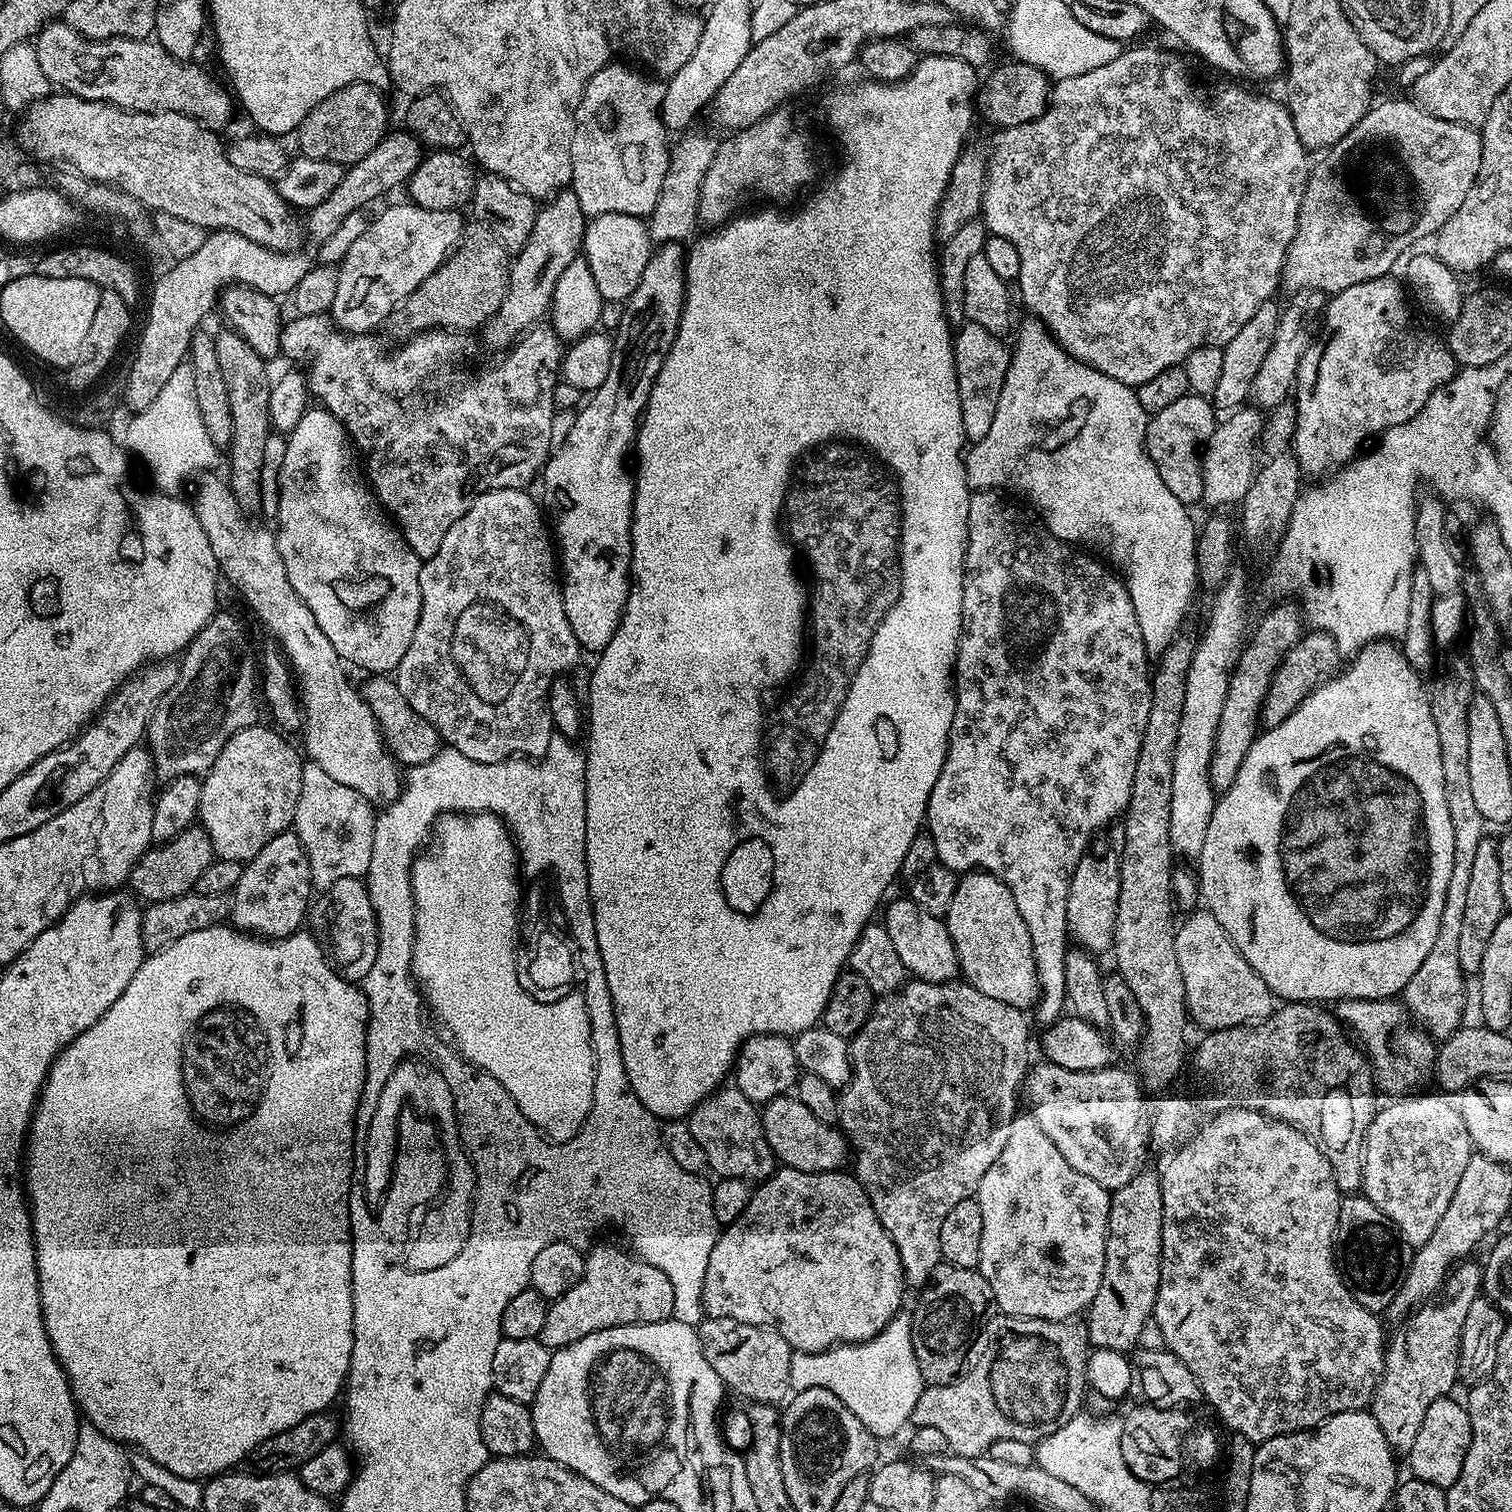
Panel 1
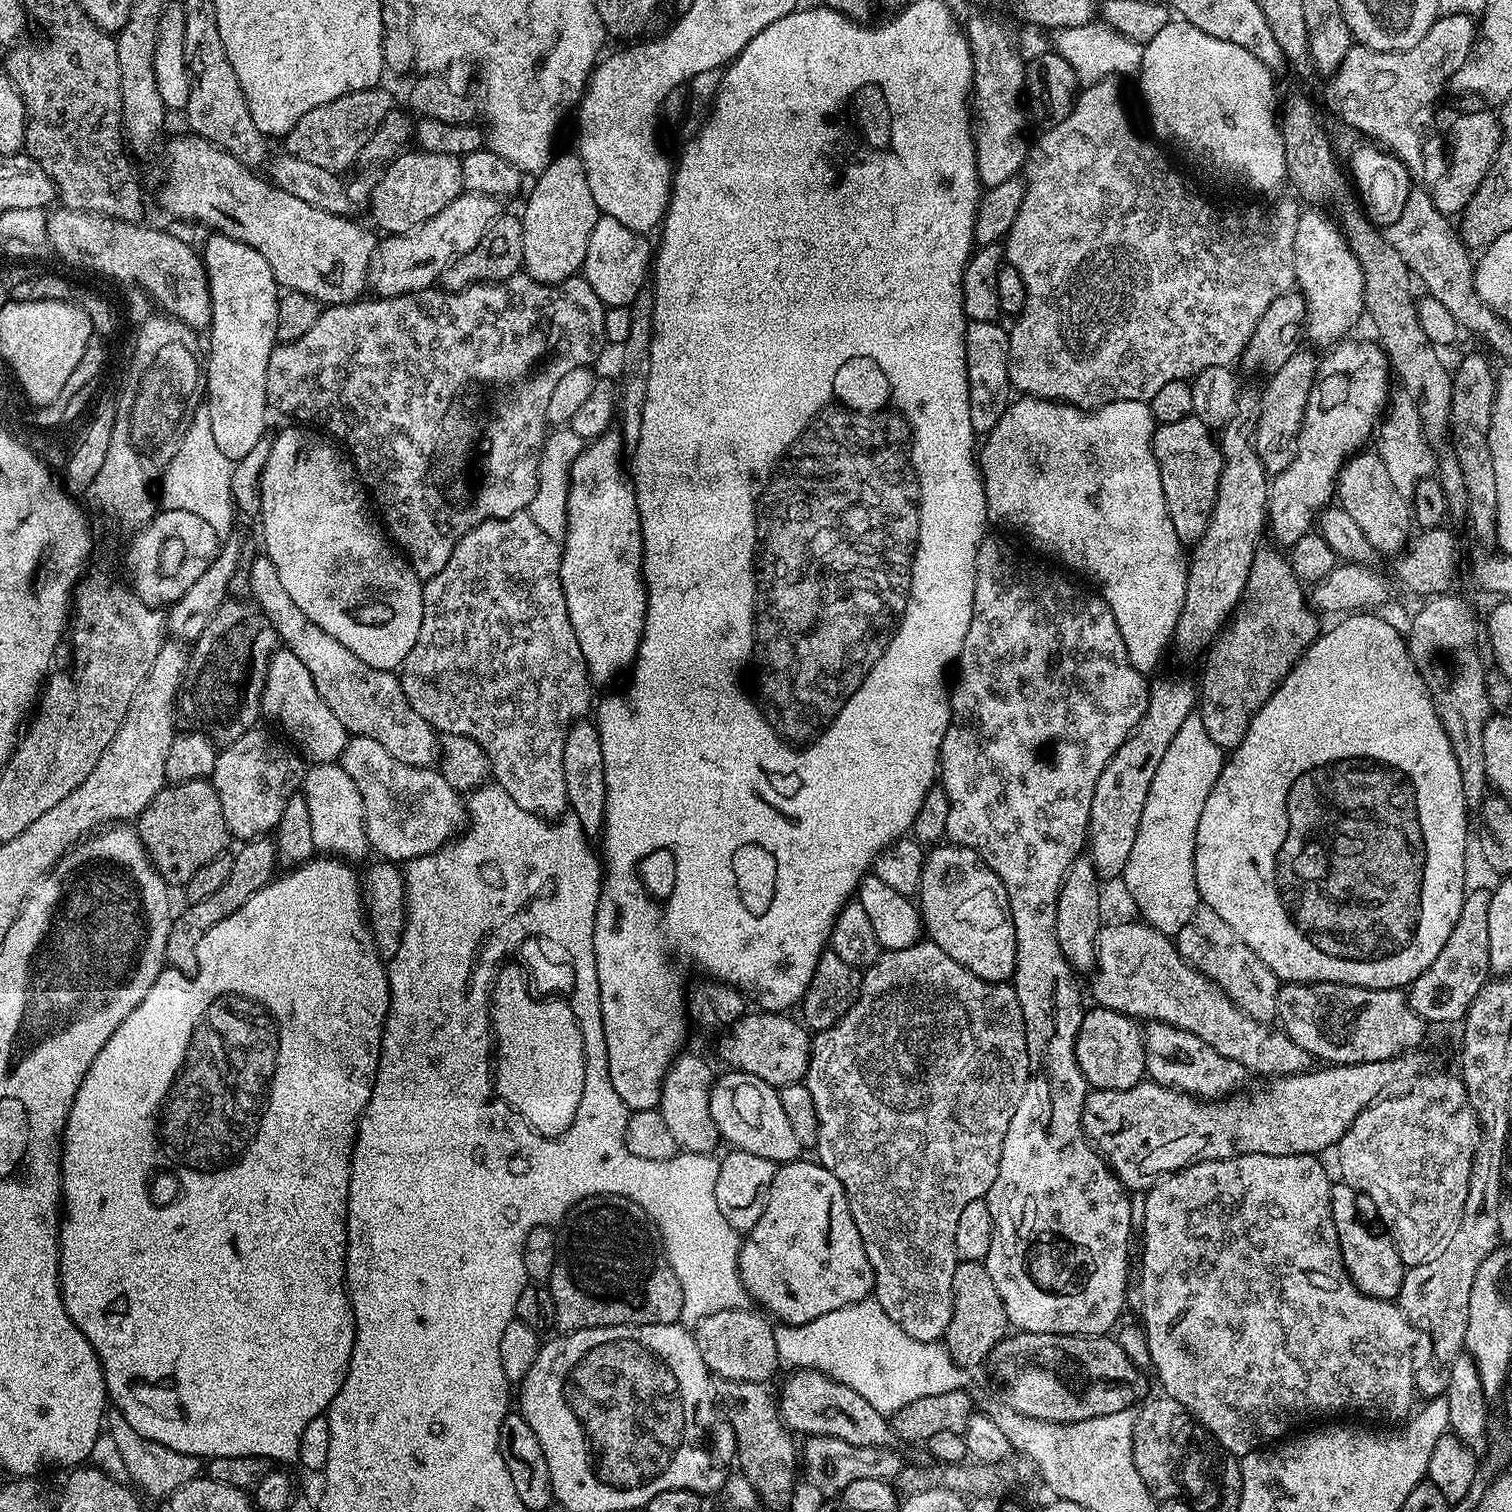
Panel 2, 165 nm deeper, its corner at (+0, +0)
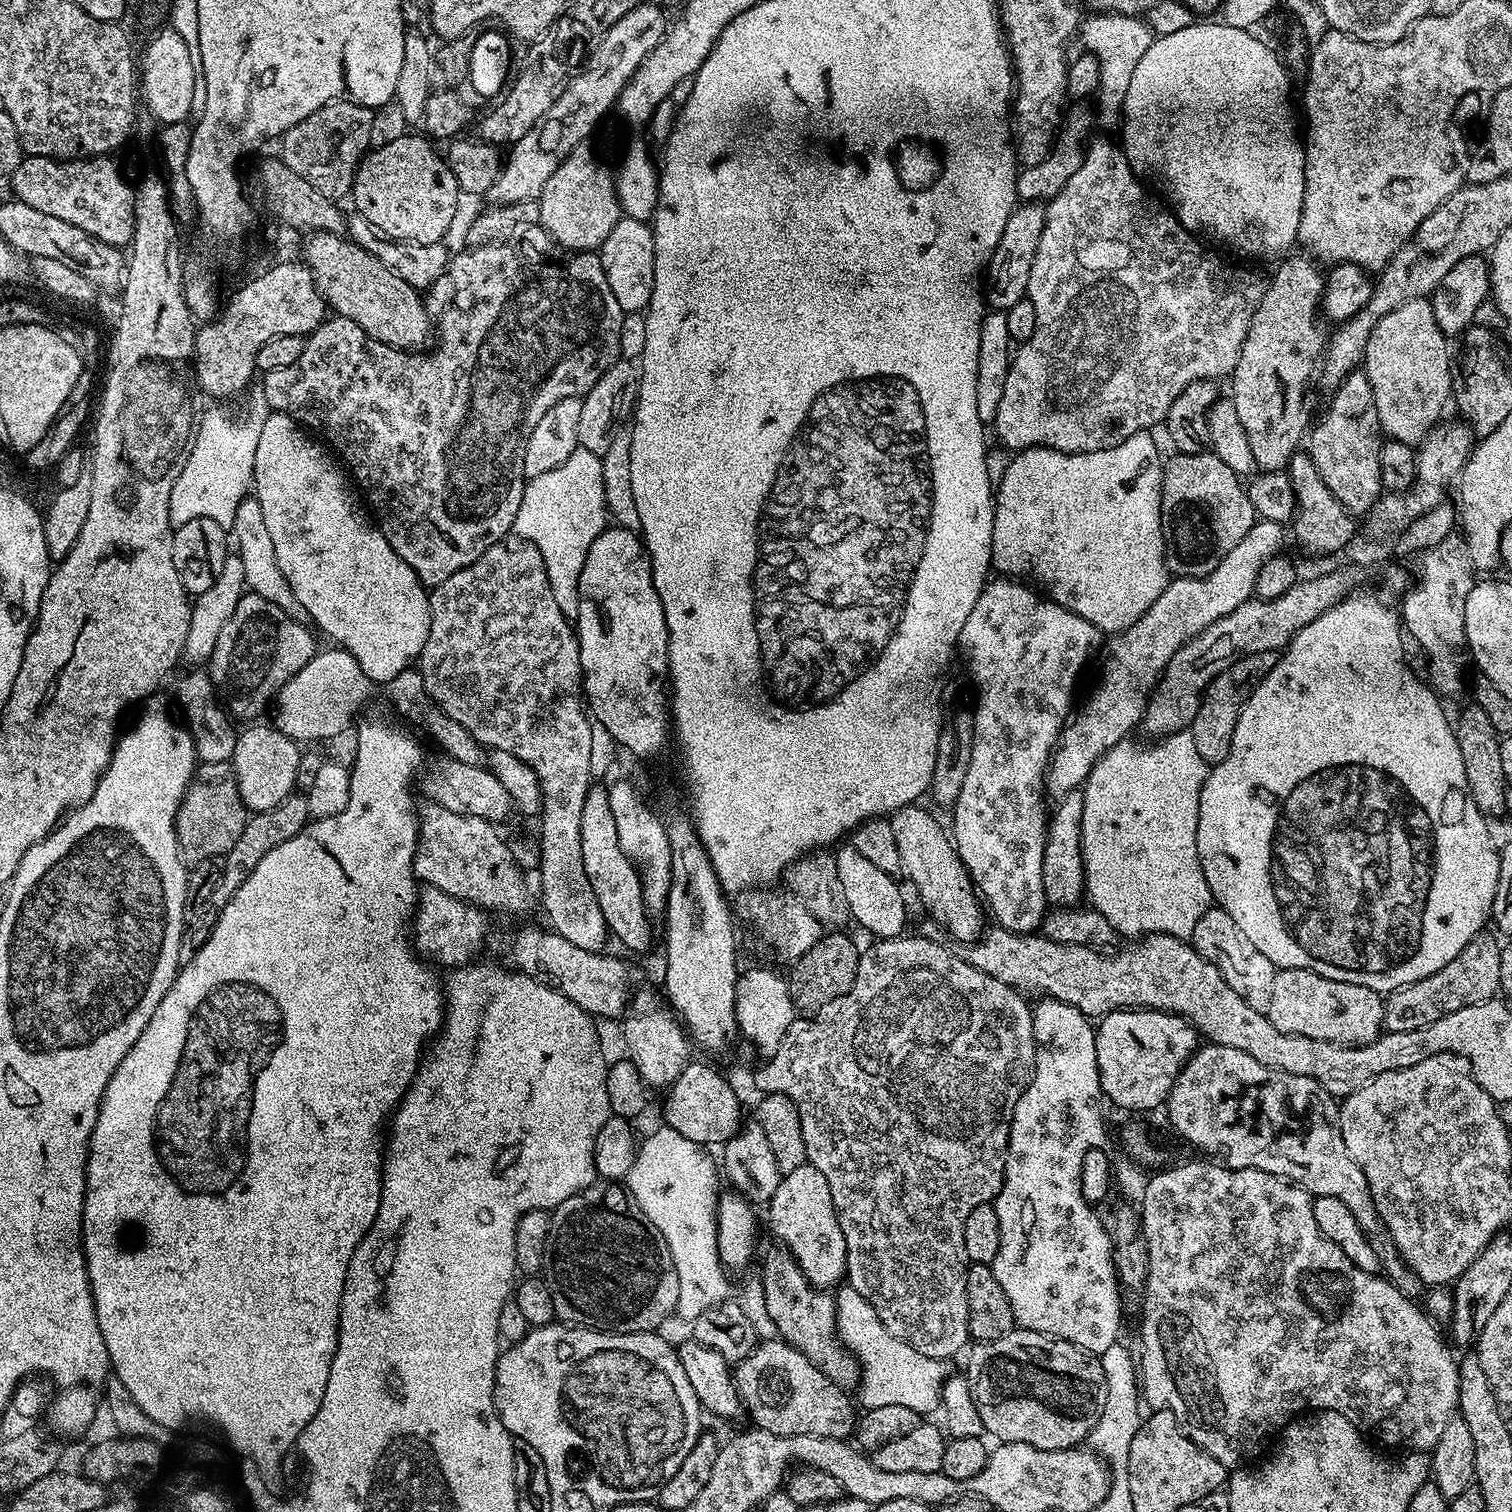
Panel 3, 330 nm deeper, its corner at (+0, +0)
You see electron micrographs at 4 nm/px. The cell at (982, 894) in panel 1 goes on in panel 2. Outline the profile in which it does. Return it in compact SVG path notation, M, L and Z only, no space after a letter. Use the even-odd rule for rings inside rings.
M953 844L931 847L917 892L927 937L984 981L1005 983L1016 970L1017 940L1005 884L976 851Z

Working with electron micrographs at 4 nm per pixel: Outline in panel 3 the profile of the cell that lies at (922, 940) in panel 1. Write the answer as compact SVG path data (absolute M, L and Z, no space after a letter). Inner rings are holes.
M854 846L837 847L834 852L838 882L842 882L842 891L850 902L852 920L860 923L876 940L894 940L905 935L908 924L908 904L900 893L897 877L878 870L870 858L866 858Z

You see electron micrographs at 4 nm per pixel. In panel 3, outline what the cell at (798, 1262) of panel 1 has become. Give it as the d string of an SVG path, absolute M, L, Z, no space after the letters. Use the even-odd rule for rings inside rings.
M807 1163L798 1166L798 1170L783 1173L778 1190L774 1190L766 1208L768 1224L773 1234L780 1239L777 1241L795 1258L796 1265L812 1283L812 1287L835 1289L845 1279L848 1271L848 1247L834 1198L830 1198L830 1182L822 1178L822 1170Z

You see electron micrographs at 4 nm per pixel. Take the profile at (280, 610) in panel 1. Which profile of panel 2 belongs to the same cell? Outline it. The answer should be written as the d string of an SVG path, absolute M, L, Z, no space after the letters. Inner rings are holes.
M352 736L338 762L354 778L354 786L362 794L366 838L377 857L407 862L428 856L443 848L465 827L465 801L435 767L412 768L406 762L398 762L386 746L365 736Z

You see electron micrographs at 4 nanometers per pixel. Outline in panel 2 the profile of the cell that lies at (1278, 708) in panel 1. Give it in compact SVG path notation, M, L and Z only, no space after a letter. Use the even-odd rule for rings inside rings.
M1264 547L1256 549L1244 587L1242 603L1207 649L1203 657L1204 673L1200 676L1200 684L1198 680L1198 715L1206 726L1206 734L1210 734L1217 746L1225 750L1237 748L1242 738L1246 738L1246 730L1258 710L1262 710L1262 706L1274 694L1276 687L1287 678L1290 670L1322 631L1322 625L1316 621L1317 613L1310 607L1306 592L1300 589L1303 588L1301 581L1297 580L1292 572L1291 559L1283 551L1271 552Z

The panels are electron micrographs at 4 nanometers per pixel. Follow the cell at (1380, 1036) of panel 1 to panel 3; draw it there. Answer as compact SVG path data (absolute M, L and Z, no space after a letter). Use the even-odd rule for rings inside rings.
M1281 968L1274 978L1274 995L1266 1015L1280 1032L1318 1038L1318 1042L1369 1044L1382 1034L1384 1001L1370 986L1322 978L1305 968Z

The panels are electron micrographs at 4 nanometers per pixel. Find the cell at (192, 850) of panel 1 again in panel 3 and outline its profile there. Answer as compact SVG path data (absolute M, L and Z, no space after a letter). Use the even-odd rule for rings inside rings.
M201 763L194 773L194 780L188 785L188 792L182 798L176 815L176 837L180 851L193 861L223 858L234 842L242 838L242 830L250 815L249 809L245 808L240 797L231 763Z

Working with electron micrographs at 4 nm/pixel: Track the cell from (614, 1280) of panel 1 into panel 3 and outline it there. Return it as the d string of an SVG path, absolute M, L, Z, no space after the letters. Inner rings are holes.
M593 1182L578 1194L566 1198L551 1217L546 1279L550 1298L554 1298L557 1321L597 1330L650 1332L673 1319L680 1287L670 1246L666 1246L666 1238L662 1238L658 1226L642 1214L635 1200L619 1183Z

